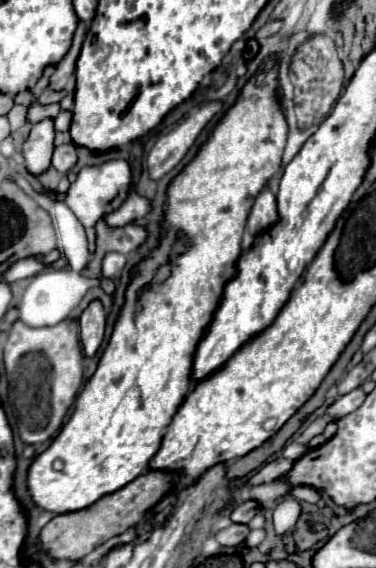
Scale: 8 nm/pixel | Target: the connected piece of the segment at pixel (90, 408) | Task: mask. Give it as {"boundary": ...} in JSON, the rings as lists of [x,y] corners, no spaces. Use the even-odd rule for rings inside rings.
{"boundary":[[[268,58],[256,76],[242,88],[238,102],[216,124],[210,138],[198,150],[196,158],[172,180],[168,190],[166,228],[174,226],[182,232],[186,250],[170,250],[170,238],[164,238],[160,248],[138,266],[138,274],[126,290],[126,304],[114,326],[112,338],[98,362],[94,376],[78,394],[74,412],[64,424],[52,444],[36,456],[28,468],[26,486],[32,502],[54,516],[64,512],[78,512],[92,506],[106,494],[112,494],[124,484],[144,474],[148,462],[158,452],[160,440],[184,396],[192,388],[190,372],[196,346],[212,320],[220,302],[224,284],[236,274],[236,260],[240,256],[240,238],[252,200],[266,188],[270,176],[278,170],[286,146],[288,124],[278,104],[278,68],[276,60]],[[158,276],[168,276],[164,282]]]}

